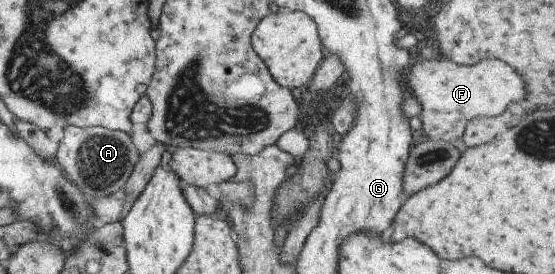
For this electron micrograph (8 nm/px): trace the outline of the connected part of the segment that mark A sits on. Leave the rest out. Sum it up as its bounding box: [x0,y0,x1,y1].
[54,126,139,197]

